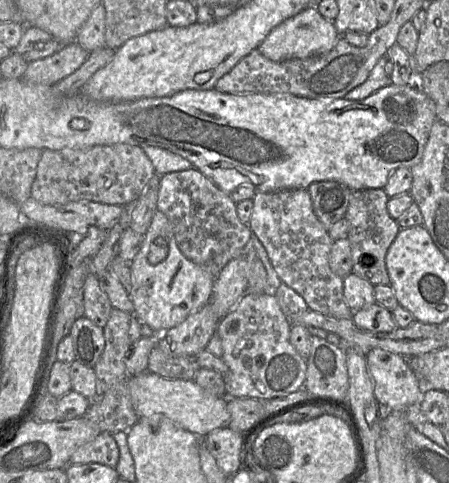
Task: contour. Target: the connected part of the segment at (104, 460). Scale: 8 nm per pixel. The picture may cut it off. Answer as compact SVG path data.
M101 432L94 439L81 445L70 457L69 464L90 462L116 467L119 448L112 433Z

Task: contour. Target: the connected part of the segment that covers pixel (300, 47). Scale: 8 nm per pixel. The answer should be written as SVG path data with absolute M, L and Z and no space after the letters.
M310 5L272 29L259 45L258 50L263 56L274 62L307 58L330 51L340 36L334 22L323 17L317 6Z

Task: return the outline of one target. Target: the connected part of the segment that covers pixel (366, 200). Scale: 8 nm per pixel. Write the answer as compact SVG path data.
M383 188L353 191L345 214L348 222L347 237L352 252L352 273L367 280L372 285L389 285L386 268L387 251L401 229L397 220L387 210L388 195Z

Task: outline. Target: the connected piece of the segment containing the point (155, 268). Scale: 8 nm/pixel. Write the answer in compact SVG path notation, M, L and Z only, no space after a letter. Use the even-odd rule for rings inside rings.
M158 209L154 212L143 244L130 263L130 268L132 288L129 296L134 305L134 314L143 325L149 326L159 334L179 325L190 314L210 302L215 277L181 252L169 219ZM157 238L167 242L168 253L163 261L151 264L148 261L148 254Z

